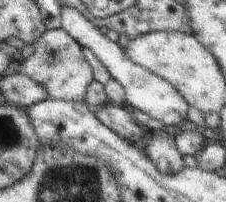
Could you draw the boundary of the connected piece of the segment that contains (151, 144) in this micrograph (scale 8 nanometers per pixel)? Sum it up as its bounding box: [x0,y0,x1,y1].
[143,132,186,173]

